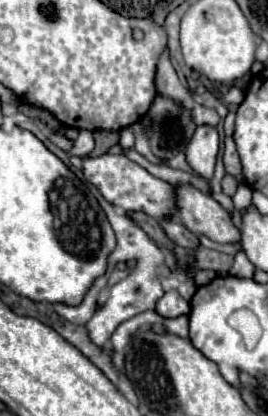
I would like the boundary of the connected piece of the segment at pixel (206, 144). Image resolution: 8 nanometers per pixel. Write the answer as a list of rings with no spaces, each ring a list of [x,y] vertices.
[[[200,125],[186,149],[186,159],[196,173],[200,173],[204,179],[212,179],[218,149],[220,149],[218,131],[210,125]]]

